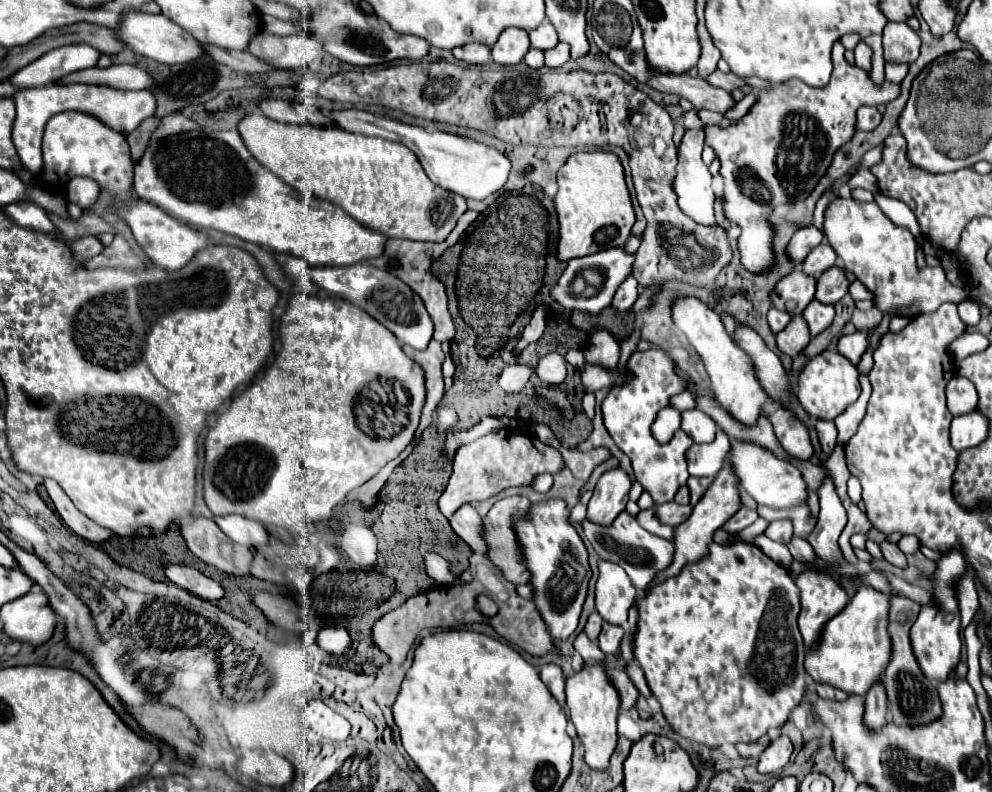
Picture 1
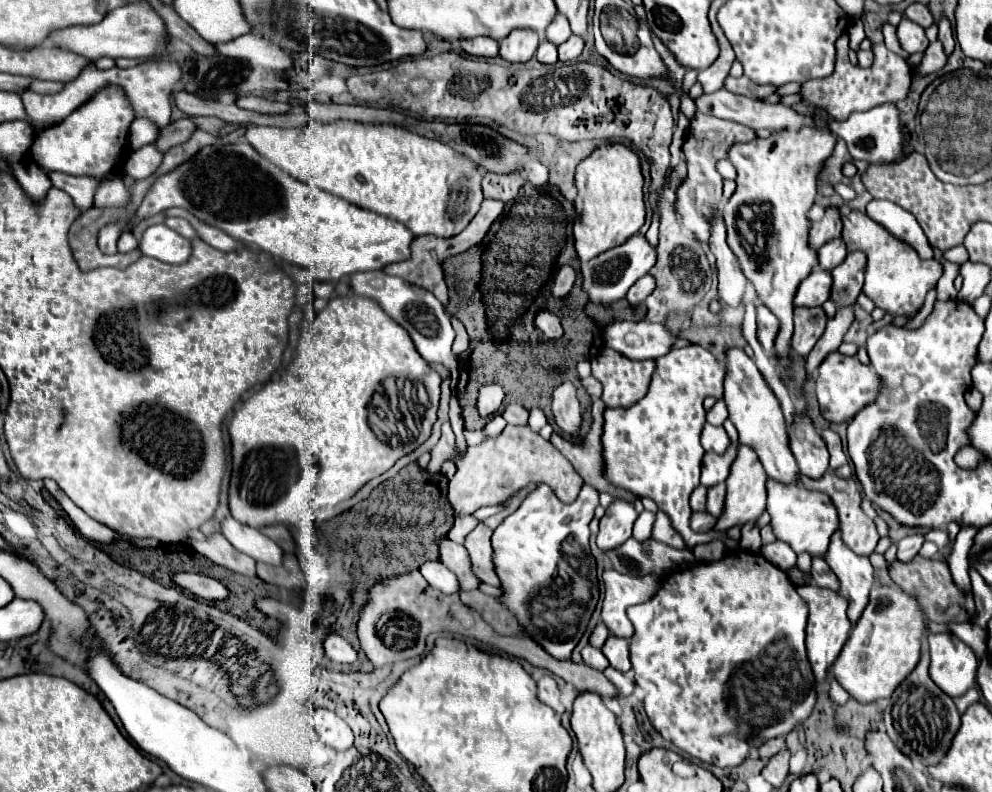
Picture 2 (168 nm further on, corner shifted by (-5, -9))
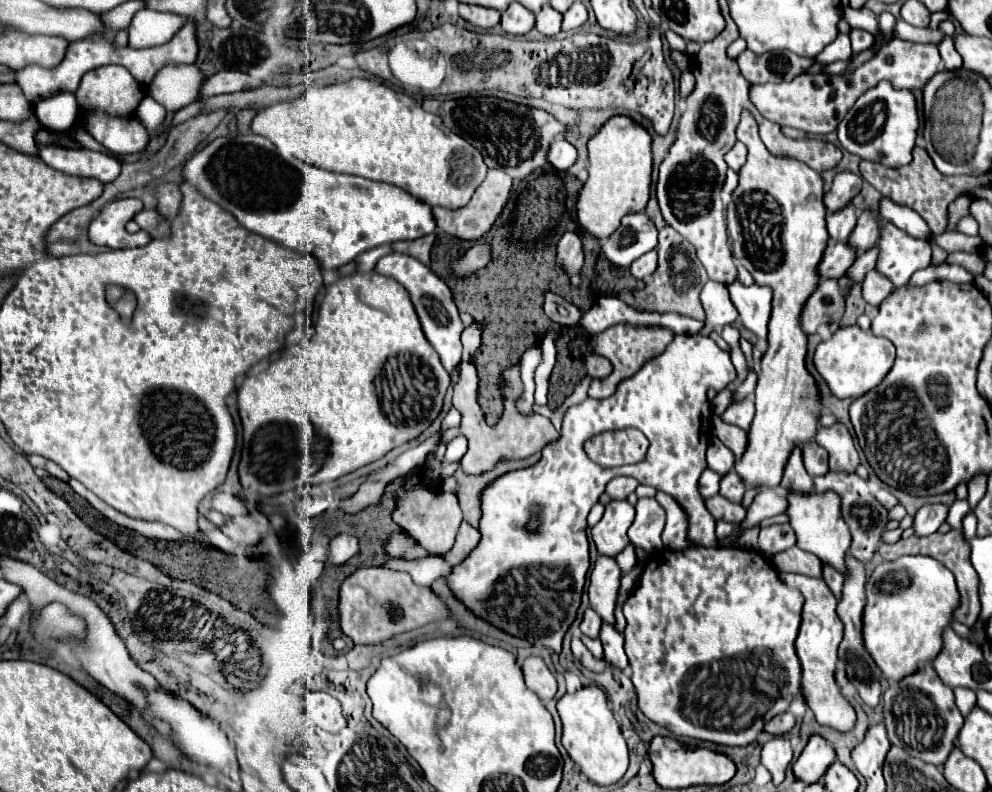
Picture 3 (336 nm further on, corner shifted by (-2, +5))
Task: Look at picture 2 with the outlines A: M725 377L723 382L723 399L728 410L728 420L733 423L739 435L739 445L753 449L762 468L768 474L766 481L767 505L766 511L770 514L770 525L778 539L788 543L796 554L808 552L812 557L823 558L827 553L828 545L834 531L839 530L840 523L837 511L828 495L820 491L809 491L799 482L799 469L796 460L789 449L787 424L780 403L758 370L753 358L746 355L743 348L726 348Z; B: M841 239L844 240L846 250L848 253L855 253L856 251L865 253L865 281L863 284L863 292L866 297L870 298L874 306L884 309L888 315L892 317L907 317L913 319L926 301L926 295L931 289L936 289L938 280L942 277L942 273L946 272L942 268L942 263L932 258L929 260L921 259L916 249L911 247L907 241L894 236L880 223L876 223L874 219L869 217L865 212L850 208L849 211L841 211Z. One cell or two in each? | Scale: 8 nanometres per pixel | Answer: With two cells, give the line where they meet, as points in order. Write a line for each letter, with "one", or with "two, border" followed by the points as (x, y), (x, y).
A: two, border (769, 478), (775, 478), (785, 483), (798, 482)
B: one

